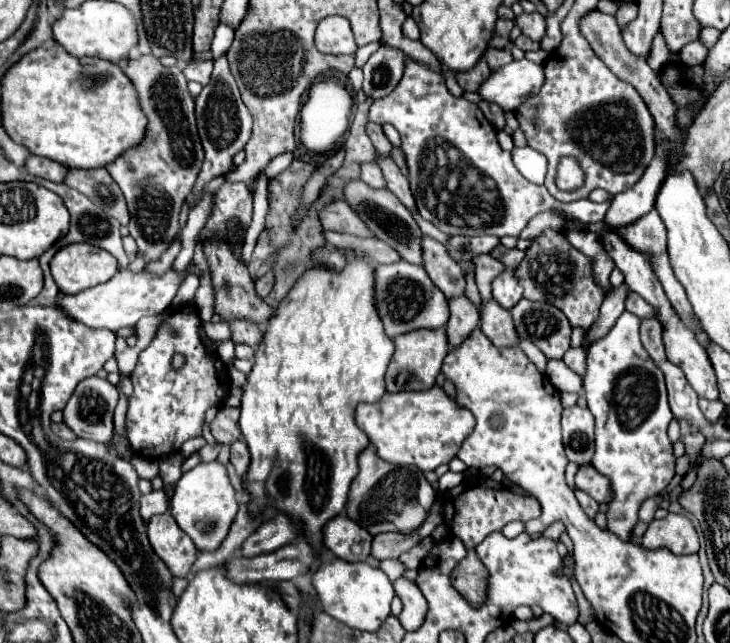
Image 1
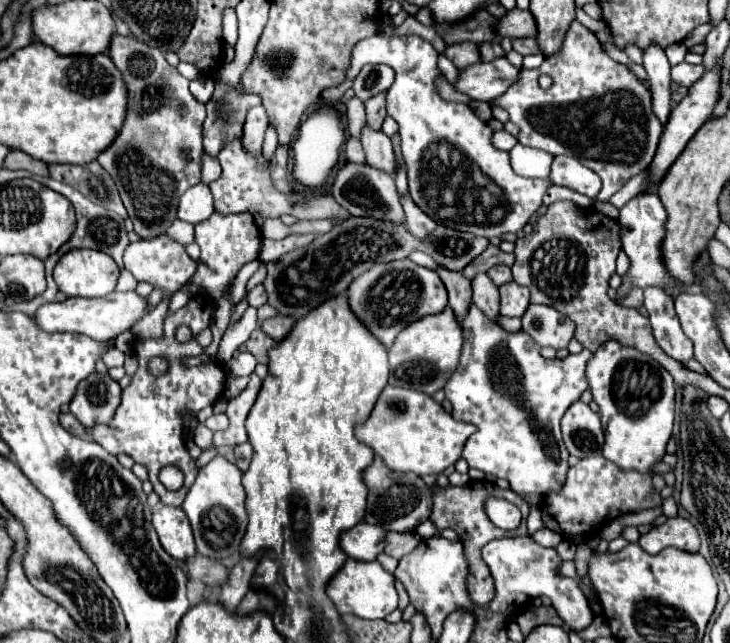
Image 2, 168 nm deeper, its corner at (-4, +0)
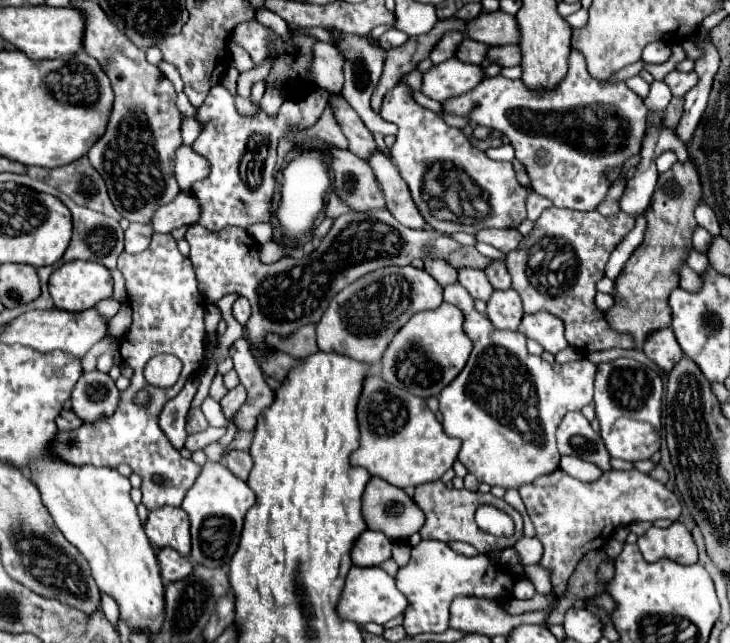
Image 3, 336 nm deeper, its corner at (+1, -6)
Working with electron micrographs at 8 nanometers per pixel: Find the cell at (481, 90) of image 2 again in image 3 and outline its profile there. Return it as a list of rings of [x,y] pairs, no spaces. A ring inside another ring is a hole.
[[[451,58],[431,66],[431,70],[423,74],[421,92],[441,102],[451,96],[459,96],[463,92],[473,90],[481,82],[481,78],[483,78],[481,66],[465,64],[457,58]]]

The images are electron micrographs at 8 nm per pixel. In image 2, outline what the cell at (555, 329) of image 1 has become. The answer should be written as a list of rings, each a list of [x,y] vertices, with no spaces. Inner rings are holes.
[[[530,304],[522,316],[522,330],[528,332],[536,344],[560,350],[566,348],[574,336],[574,322],[552,306]]]

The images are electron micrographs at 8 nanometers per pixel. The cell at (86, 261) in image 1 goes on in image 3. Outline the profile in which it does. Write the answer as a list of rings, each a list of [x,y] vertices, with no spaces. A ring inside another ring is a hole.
[[[69,262],[51,274],[49,292],[55,308],[83,312],[93,308],[99,300],[111,298],[111,272],[97,262]]]

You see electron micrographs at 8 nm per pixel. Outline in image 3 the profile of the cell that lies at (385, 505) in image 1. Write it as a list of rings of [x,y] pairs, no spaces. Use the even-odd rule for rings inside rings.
[[[371,478],[365,488],[363,518],[369,530],[379,530],[389,540],[407,540],[415,532],[419,532],[421,524],[425,522],[425,514],[421,512],[421,508],[417,508],[417,504],[413,504],[413,500],[401,488],[393,488],[391,484],[385,484],[385,480],[377,480],[377,478]]]

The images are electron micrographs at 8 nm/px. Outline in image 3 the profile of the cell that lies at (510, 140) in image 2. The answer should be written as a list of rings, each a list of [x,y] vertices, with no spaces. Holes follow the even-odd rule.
[[[503,144],[499,148],[489,148],[487,156],[493,160],[513,160],[513,148],[509,144]]]

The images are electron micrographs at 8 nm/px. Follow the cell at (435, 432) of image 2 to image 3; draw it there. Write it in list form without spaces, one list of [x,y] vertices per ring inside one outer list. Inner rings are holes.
[[[379,374],[363,380],[357,402],[357,422],[361,430],[361,446],[351,456],[351,466],[365,468],[371,476],[383,478],[397,488],[419,486],[439,480],[457,460],[461,440],[449,438],[425,400],[387,384]]]

